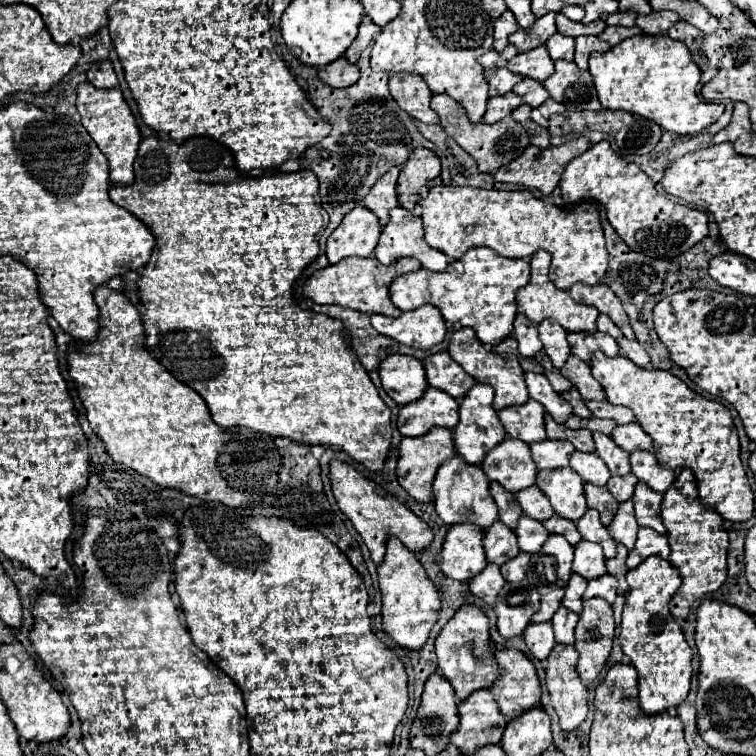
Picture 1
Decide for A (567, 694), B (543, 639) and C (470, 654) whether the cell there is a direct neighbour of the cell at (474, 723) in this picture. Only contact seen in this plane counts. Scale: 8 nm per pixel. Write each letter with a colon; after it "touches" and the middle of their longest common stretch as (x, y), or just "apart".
A: apart
B: apart
C: touches (474, 691)

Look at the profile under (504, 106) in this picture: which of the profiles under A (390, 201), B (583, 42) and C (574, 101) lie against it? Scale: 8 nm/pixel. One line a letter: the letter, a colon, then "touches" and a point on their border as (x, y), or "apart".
A: apart
B: apart
C: apart

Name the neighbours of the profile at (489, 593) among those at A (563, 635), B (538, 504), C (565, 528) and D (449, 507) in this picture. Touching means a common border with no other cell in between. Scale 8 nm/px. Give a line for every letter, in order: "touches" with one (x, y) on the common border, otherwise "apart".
A: apart
B: apart
C: apart
D: apart

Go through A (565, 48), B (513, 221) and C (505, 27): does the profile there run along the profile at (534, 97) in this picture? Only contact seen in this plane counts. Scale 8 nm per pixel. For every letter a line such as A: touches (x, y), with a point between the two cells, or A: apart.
A: apart
B: apart
C: apart

